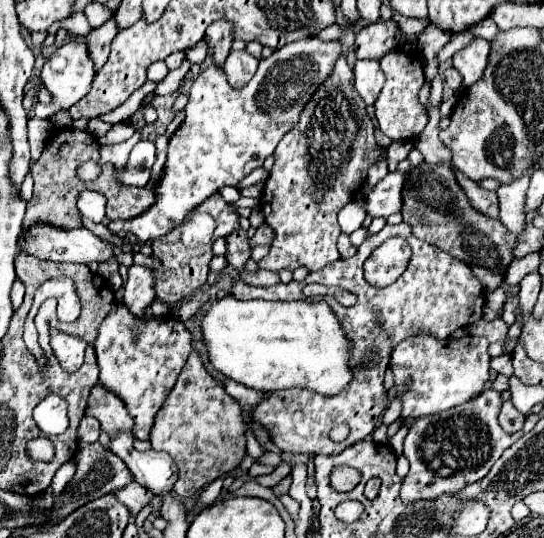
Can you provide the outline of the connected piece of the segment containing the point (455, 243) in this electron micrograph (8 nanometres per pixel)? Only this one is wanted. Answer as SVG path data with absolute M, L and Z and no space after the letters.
M448 161L434 165L420 163L418 167L412 167L408 171L402 189L402 215L406 215L406 223L412 225L414 233L420 239L432 235L432 245L472 267L474 275L480 279L488 293L502 285L506 271L504 267L508 267L508 263L512 261L516 235L510 233L498 219L486 217L470 205Z

